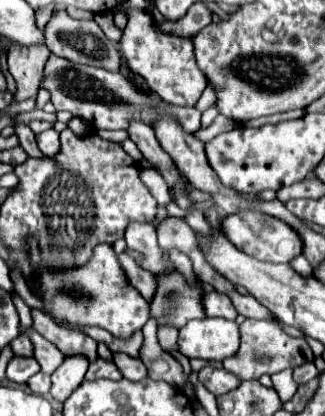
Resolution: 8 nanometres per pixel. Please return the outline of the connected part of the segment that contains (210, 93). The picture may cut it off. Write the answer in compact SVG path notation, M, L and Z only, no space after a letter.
M208 83L208 87L204 89L202 97L198 99L196 107L200 107L200 111L206 111L214 101L216 101L216 89L214 89L214 85L212 85L212 83Z

